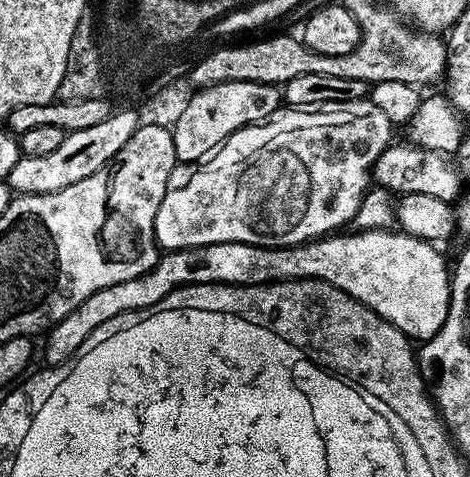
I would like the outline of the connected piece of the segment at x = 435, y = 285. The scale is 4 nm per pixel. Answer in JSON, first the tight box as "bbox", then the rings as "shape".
{"bbox":[43,227,451,366],"shape":[[[388,227],[386,229],[361,229],[358,231],[339,231],[334,235],[324,235],[316,237],[310,241],[304,241],[301,245],[285,245],[282,247],[268,247],[265,245],[250,245],[249,243],[241,243],[240,241],[229,241],[227,243],[213,243],[212,245],[195,245],[192,249],[172,249],[164,252],[159,258],[159,262],[149,271],[145,271],[140,277],[133,279],[125,279],[123,283],[113,283],[111,287],[105,287],[101,291],[97,291],[93,295],[89,295],[89,299],[85,299],[85,303],[81,303],[69,315],[65,315],[63,319],[57,322],[56,325],[51,326],[49,332],[46,334],[47,346],[44,347],[43,353],[47,356],[46,364],[48,366],[56,366],[63,364],[64,361],[71,360],[76,353],[79,352],[81,343],[85,343],[85,339],[89,339],[89,335],[93,335],[93,331],[97,331],[114,317],[122,318],[124,315],[131,315],[127,313],[138,314],[140,311],[155,308],[157,303],[161,303],[161,299],[165,299],[174,291],[174,289],[181,289],[185,285],[265,285],[272,281],[302,281],[304,279],[314,279],[317,281],[328,281],[330,285],[336,285],[341,291],[345,291],[349,296],[357,298],[357,300],[371,309],[378,317],[384,317],[389,324],[396,325],[400,331],[407,334],[408,338],[414,339],[416,342],[422,343],[429,340],[433,335],[437,335],[437,331],[445,323],[447,312],[449,311],[449,303],[451,302],[451,273],[449,272],[449,265],[443,262],[443,257],[438,253],[436,246],[429,241],[423,241],[420,237],[415,237],[412,233],[404,231],[397,231],[394,228]]]}

